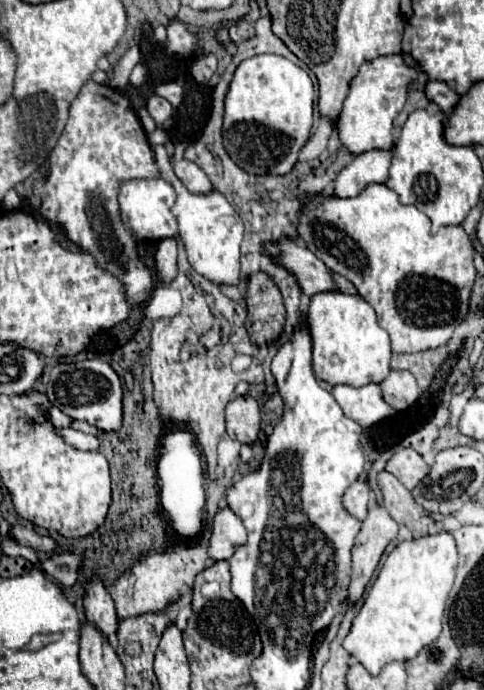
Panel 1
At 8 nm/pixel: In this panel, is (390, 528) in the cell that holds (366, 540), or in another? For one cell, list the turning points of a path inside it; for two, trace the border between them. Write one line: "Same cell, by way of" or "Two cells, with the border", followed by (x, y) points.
Same cell, by way of (374, 533)

